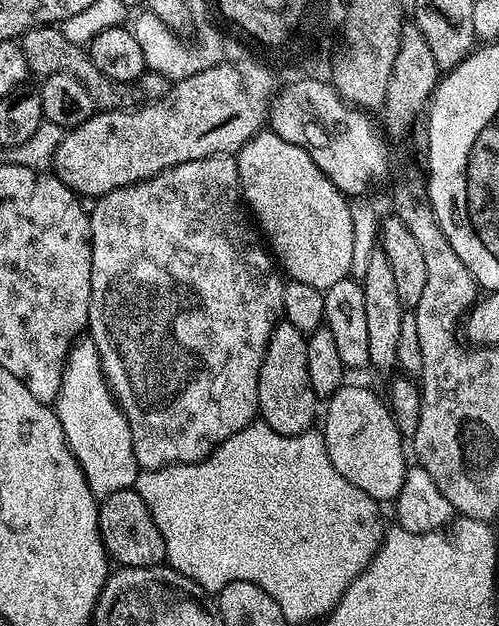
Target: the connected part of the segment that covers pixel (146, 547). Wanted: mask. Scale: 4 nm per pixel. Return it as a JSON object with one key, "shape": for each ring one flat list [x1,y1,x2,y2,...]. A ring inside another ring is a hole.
{"shape":[[136,487,104,497,97,517,110,561,126,568,156,568,166,563,163,534,159,534,159,526,155,526,155,518,151,518,151,510,147,510,147,502,139,498]]}

